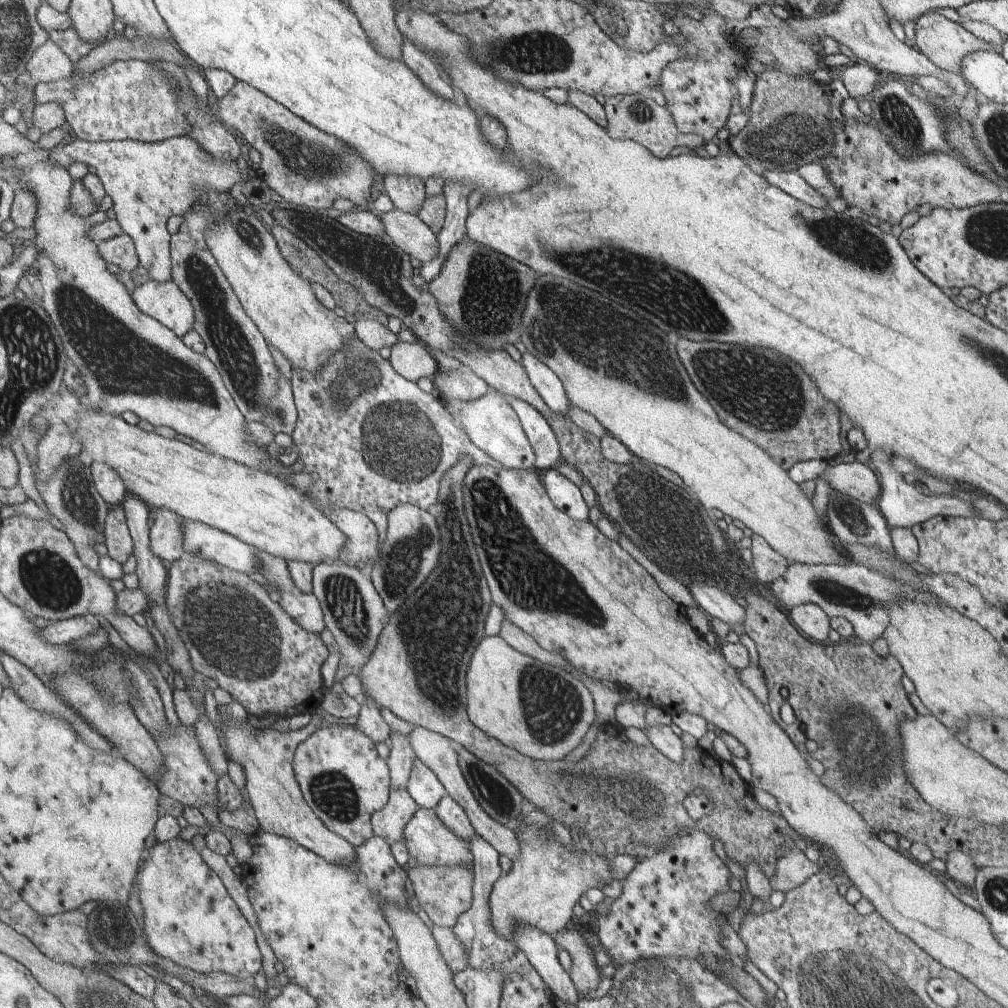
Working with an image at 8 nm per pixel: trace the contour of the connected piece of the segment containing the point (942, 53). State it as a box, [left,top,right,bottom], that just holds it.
[914,12,990,74]

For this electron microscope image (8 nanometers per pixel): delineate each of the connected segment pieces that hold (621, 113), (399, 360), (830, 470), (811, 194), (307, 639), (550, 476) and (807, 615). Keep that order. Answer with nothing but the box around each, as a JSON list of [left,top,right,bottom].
[[604,94,706,159],[389,341,441,383],[823,460,880,505],[761,170,829,209],[166,554,332,718],[541,468,589,521],[790,603,830,643]]

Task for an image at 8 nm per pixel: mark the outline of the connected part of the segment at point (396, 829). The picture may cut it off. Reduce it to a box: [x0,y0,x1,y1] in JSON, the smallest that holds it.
[373,788,418,845]

